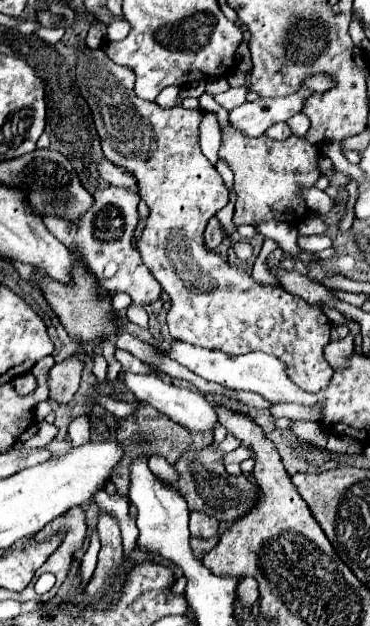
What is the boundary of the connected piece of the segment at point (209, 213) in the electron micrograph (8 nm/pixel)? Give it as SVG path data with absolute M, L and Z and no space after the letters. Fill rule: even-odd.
M83 49L77 57L77 83L79 83L79 89L81 89L81 95L83 99L87 101L91 113L93 113L93 119L95 119L95 127L97 127L97 133L101 137L101 147L103 147L103 155L117 167L133 173L139 181L139 195L141 199L147 203L147 207L151 209L149 213L149 219L137 239L137 249L141 253L141 259L143 263L149 267L151 275L161 283L161 287L167 291L169 299L171 301L171 308L169 309L169 315L167 315L167 325L169 333L173 339L177 341L185 341L185 343L193 343L197 347L207 347L207 349L217 349L217 351L225 351L225 353L233 353L233 355L239 355L239 353L249 353L249 351L265 351L269 355L275 355L279 357L281 361L287 363L287 369L289 369L289 375L291 379L305 391L321 391L321 387L329 387L329 379L333 377L333 369L331 365L327 363L325 355L323 355L323 347L329 343L329 329L331 329L331 323L329 319L323 315L323 311L319 307L313 307L309 303L305 303L301 297L295 297L291 293L287 293L283 287L265 287L265 285L259 285L255 283L247 273L239 271L237 267L231 267L223 257L219 257L217 253L213 251L207 251L205 243L203 243L203 231L205 231L205 225L207 221L219 211L223 209L227 203L229 203L229 191L219 175L219 171L213 167L213 163L201 153L201 147L199 147L199 127L201 127L201 121L205 117L203 111L197 111L197 109L185 109L181 105L177 107L171 107L171 109L163 109L159 107L155 101L143 101L135 95L133 87L135 87L135 75L133 71L129 71L129 67L121 67L121 65L115 65L101 49Z

